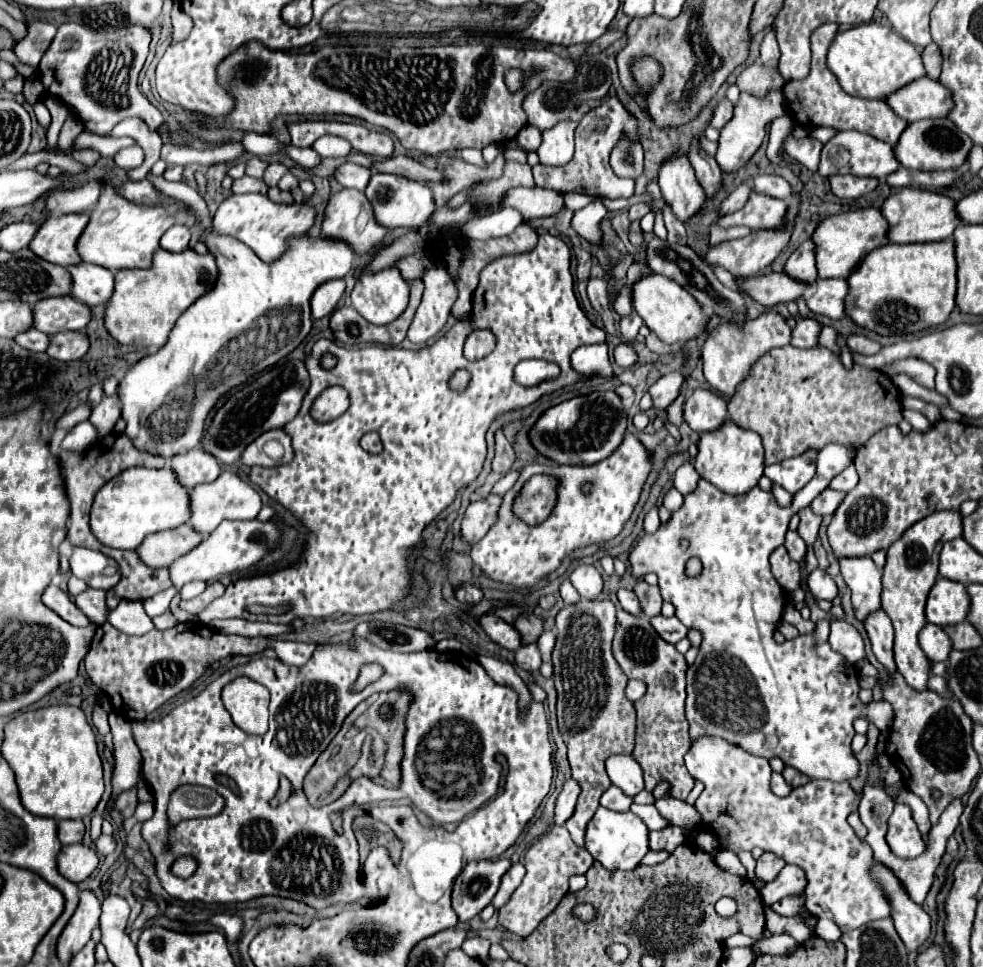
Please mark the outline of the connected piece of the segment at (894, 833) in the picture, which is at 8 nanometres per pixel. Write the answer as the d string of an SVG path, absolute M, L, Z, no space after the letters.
M898 803L894 807L894 813L888 819L886 841L888 841L888 847L892 849L892 853L902 859L914 859L924 851L924 841L912 819L910 807L906 807L902 803Z

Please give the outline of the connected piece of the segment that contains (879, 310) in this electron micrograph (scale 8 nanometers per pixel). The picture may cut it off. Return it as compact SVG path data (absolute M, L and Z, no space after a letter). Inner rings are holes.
M954 239L938 243L910 243L884 245L864 257L858 269L848 279L850 293L846 299L846 315L860 327L878 335L908 335L928 327L936 327L948 319L956 307L956 245Z

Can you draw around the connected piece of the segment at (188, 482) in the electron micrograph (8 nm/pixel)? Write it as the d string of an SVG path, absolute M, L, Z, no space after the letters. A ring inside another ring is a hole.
M202 447L180 453L172 457L170 463L180 483L184 483L190 489L200 483L212 483L222 473L220 463L212 455L208 455L208 451L204 451Z

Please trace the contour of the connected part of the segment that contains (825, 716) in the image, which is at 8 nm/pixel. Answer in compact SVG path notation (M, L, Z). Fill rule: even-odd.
M834 443L826 445L816 457L816 475L796 495L792 495L788 507L780 507L774 495L760 487L754 487L748 495L724 495L724 491L712 487L712 483L700 479L696 491L684 495L682 507L670 515L668 523L662 523L652 535L644 533L628 553L632 577L640 579L648 573L656 573L662 599L674 605L674 615L688 629L698 629L702 633L698 657L686 671L686 719L690 723L690 737L722 737L752 755L766 759L780 757L786 765L802 771L810 779L828 781L850 781L858 773L858 761L850 751L854 737L852 721L856 717L866 717L881 732L888 732L884 730L893 723L894 711L886 701L864 705L858 699L858 675L854 669L844 673L844 657L834 653L828 645L830 625L824 625L826 621L822 621L812 635L800 635L782 645L774 643L776 623L782 618L787 595L774 579L768 557L784 543L786 523L790 517L810 505L810 499L826 489L830 479L844 471L852 461L854 451ZM692 557L702 559L702 573L698 577L686 575L686 561ZM676 575L682 577L678 583Z

